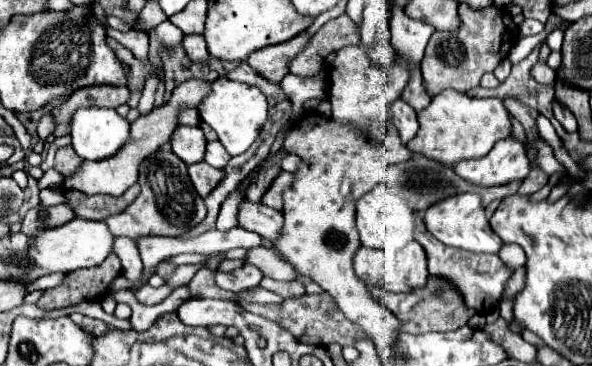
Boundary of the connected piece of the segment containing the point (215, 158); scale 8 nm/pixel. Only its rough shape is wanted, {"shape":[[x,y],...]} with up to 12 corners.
{"shape":[[219,141],[207,143],[205,161],[225,169],[231,155]]}

